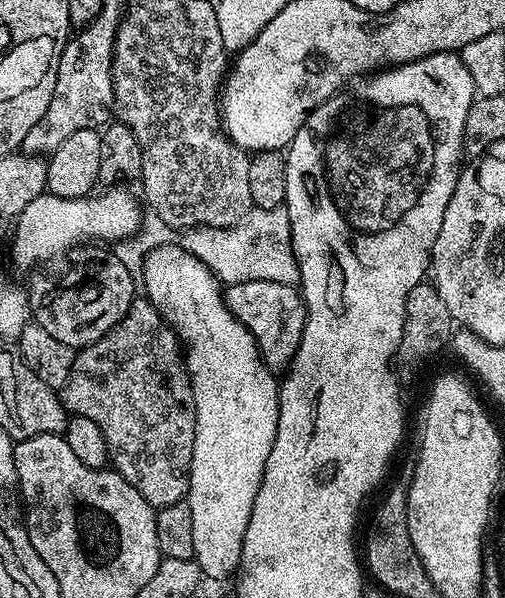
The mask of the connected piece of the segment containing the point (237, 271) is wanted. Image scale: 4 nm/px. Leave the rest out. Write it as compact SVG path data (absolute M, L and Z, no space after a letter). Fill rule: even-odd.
M251 208L248 215L231 227L184 229L182 247L209 269L224 285L245 281L271 281L296 285L300 267L290 242L290 222L283 208Z

